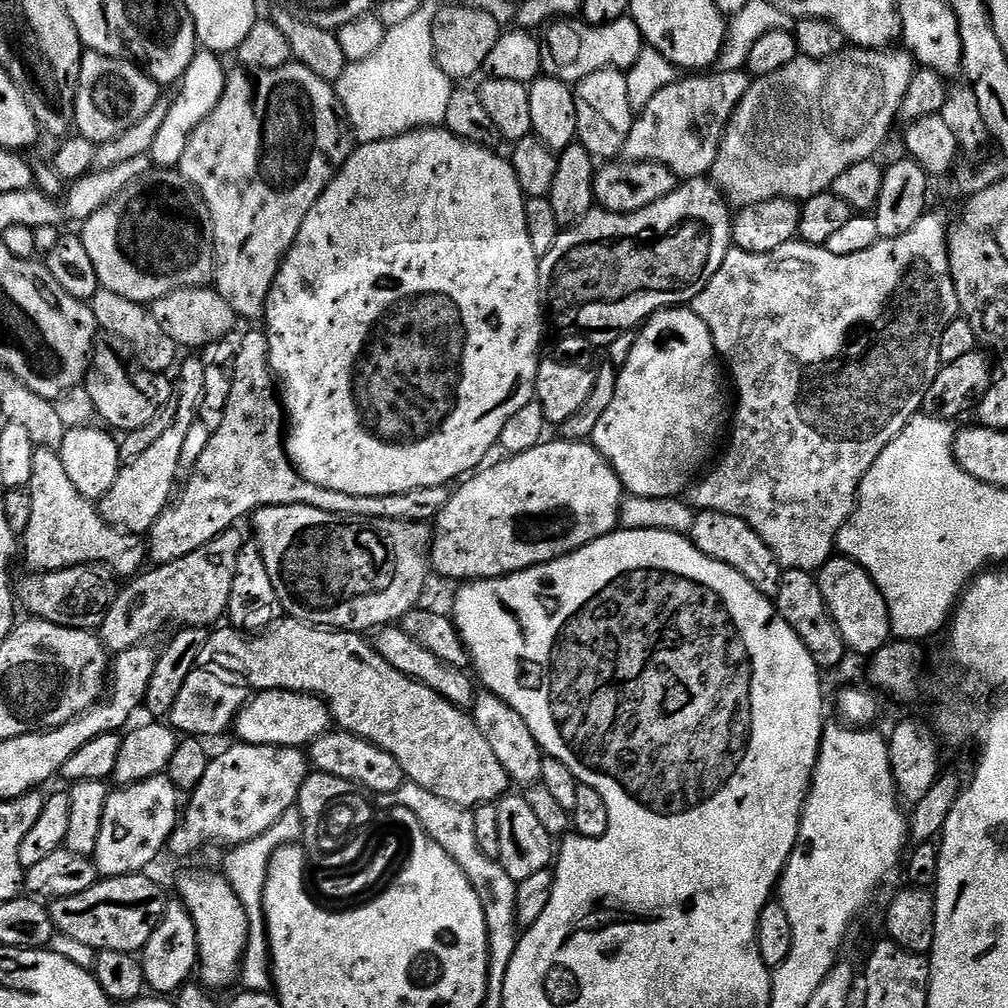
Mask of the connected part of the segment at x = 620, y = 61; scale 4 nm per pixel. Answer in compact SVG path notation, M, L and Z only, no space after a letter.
M580 18L558 20L543 29L539 42L543 75L564 80L573 86L603 68L632 68L634 62L638 62L642 47L640 27L631 18L615 20L609 24L586 24Z

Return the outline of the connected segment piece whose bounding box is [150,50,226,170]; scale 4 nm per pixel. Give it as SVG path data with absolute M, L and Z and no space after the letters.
M207 50L197 51L196 57L190 62L183 80L179 81L180 93L174 96L170 106L170 114L166 114L166 122L162 122L162 130L154 138L154 146L150 153L150 160L157 169L172 170L182 162L182 154L186 154L186 142L190 142L190 134L202 123L218 106L224 93L226 67L219 55Z

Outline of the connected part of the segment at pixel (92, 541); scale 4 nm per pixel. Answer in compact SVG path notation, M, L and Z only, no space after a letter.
M37 448L27 490L30 494L30 526L26 526L22 533L22 556L28 559L28 564L32 567L29 569L36 572L54 572L58 568L73 568L75 564L107 564L117 577L132 578L145 567L145 541L137 533L116 528L100 517L99 507L78 494L74 482L70 482L57 449Z

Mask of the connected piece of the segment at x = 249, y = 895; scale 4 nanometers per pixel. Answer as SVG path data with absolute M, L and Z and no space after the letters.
M293 806L290 810L286 810L286 814L282 814L282 818L278 818L278 822L274 822L274 826L270 826L270 830L262 830L262 834L258 834L256 838L250 838L227 849L228 857L224 860L222 871L230 886L234 886L234 894L238 894L242 902L242 910L246 910L248 919L248 945L244 951L238 976L241 981L244 979L243 987L249 992L268 992L273 987L268 930L264 926L264 891L272 854L282 846L297 843L302 834L302 814L296 806Z

